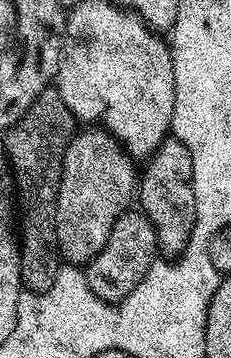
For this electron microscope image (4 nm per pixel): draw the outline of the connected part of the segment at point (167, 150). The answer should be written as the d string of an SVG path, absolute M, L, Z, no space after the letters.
M167 137L153 155L145 160L140 178L136 183L136 203L139 203L141 214L152 221L158 238L159 248L167 256L174 257L182 252L192 237L192 225L196 225L196 197L192 185L192 153L184 141Z

